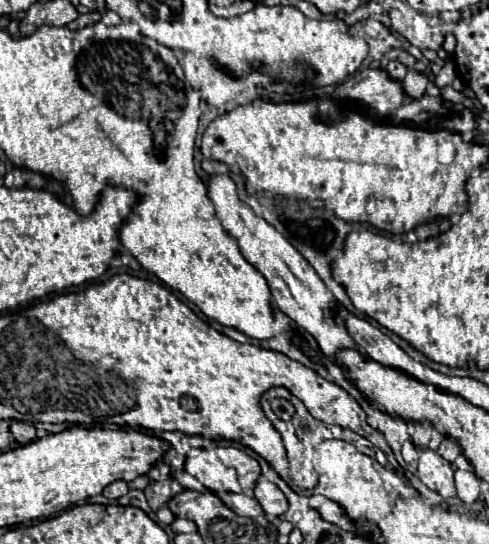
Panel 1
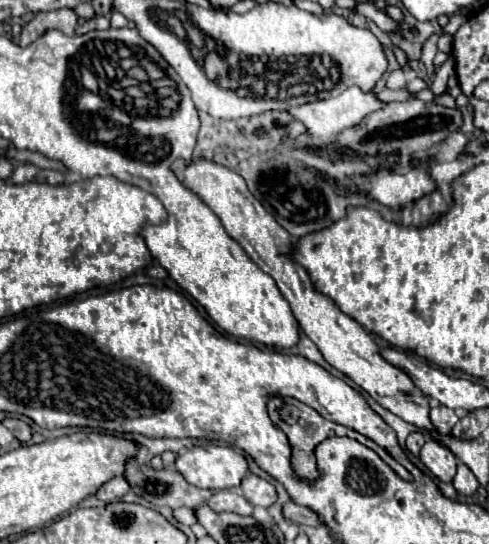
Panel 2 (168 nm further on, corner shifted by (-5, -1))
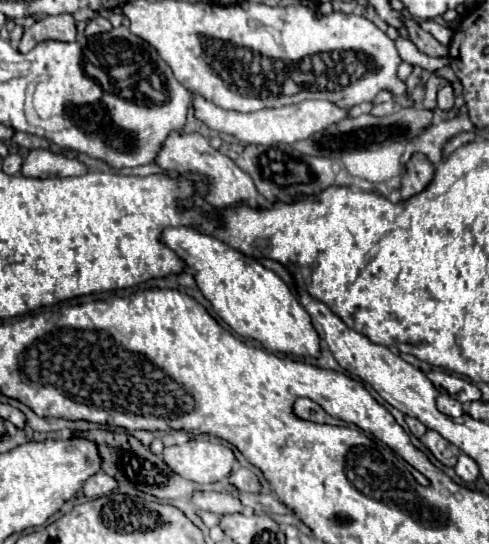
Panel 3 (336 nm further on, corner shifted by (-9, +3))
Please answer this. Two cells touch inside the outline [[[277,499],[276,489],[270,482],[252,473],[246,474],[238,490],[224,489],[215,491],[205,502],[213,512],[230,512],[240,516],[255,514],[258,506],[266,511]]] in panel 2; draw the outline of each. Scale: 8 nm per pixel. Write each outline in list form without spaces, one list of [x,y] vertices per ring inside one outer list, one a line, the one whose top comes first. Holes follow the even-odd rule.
[[[250,472],[240,482],[238,490],[255,509],[258,509],[258,506],[263,506],[262,510],[266,511],[277,499],[274,486]]]
[[[235,489],[215,491],[205,504],[212,508],[213,512],[230,512],[240,514],[240,516],[255,514],[252,504],[244,499],[244,495],[241,495],[239,490]]]

